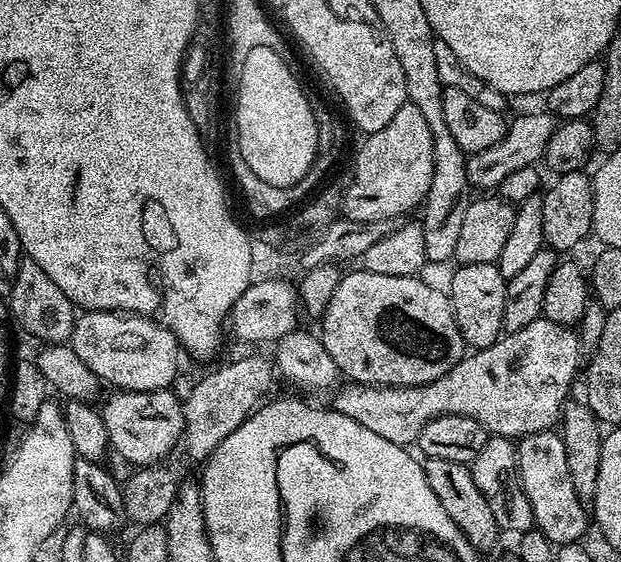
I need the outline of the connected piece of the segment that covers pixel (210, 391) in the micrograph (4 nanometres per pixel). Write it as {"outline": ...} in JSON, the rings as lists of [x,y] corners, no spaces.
{"outline":[[[249,355],[205,376],[183,403],[183,448],[188,455],[199,462],[212,455],[214,449],[257,410],[273,383],[273,375],[275,379],[275,367],[270,360],[268,363],[261,355]]]}

